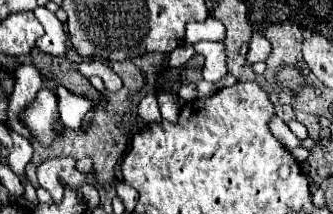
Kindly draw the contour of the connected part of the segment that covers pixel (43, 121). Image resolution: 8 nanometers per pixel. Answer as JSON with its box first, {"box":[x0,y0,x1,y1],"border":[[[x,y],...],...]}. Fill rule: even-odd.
{"box":[20,88,66,148],"border":[[[42,88],[36,94],[34,102],[26,107],[20,118],[30,132],[30,138],[40,142],[44,148],[50,148],[56,138],[64,136],[66,128],[60,120],[58,98],[48,88]]]}

